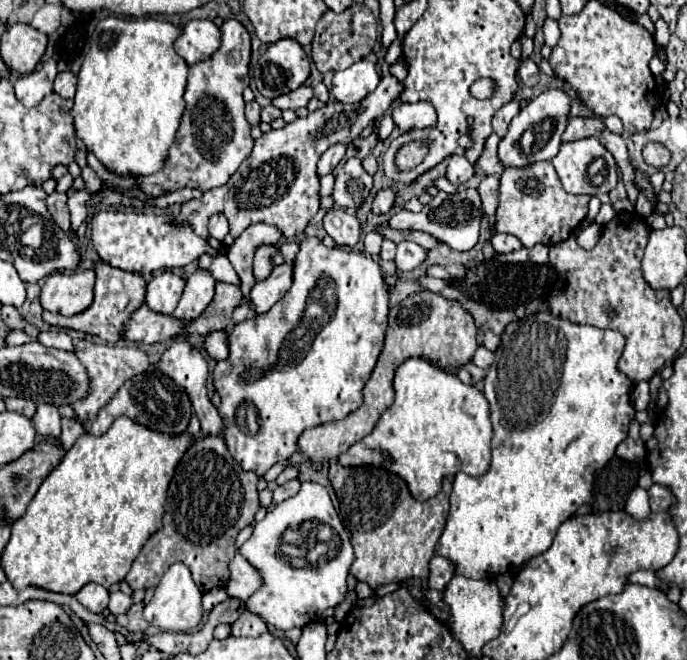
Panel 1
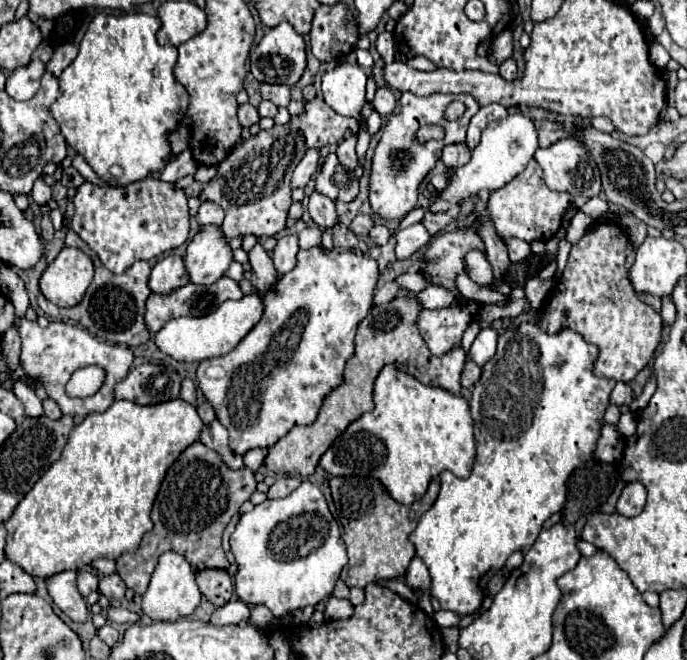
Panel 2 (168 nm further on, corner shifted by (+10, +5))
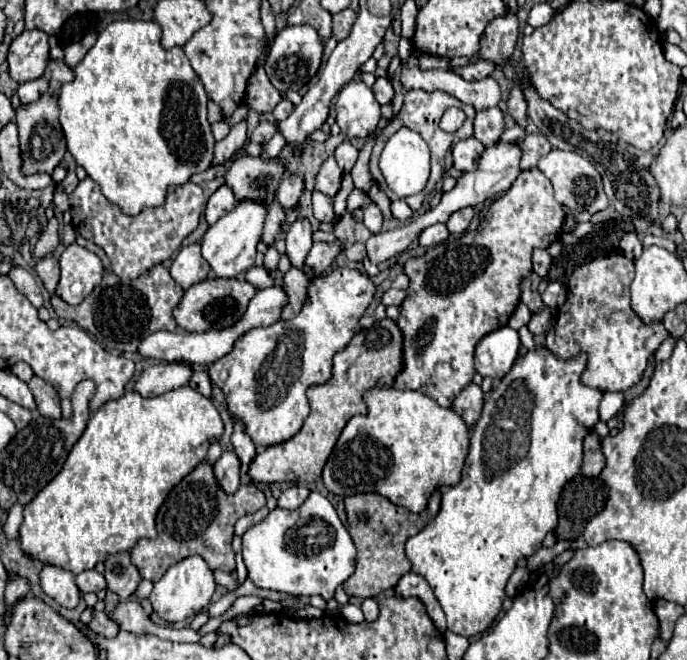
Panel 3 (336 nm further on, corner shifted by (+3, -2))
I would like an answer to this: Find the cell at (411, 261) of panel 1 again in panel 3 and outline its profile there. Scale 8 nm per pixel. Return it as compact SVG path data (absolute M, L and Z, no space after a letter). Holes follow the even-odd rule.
M437 223L433 227L427 227L421 235L419 235L419 245L421 247L433 247L433 245L439 245L443 243L445 239L449 237L449 231L443 223Z

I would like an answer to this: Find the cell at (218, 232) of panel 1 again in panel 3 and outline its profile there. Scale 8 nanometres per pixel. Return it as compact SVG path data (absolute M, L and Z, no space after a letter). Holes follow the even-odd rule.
M221 185L213 195L211 199L207 201L207 209L205 209L205 219L209 225L217 223L217 219L221 219L223 215L227 215L231 209L235 207L235 197L233 193L229 191L229 187Z

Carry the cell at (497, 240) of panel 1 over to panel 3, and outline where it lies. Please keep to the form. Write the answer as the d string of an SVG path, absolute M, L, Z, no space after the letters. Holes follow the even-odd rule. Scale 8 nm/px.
M535 249L533 251L533 271L545 277L549 271L549 265L551 265L551 255L545 249Z

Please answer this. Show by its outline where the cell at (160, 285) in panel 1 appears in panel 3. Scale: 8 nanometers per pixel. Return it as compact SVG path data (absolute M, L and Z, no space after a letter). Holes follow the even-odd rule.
M199 243L183 247L179 255L173 259L171 265L171 277L181 289L189 289L191 285L203 281L209 277L209 265L205 259L201 259L201 249Z

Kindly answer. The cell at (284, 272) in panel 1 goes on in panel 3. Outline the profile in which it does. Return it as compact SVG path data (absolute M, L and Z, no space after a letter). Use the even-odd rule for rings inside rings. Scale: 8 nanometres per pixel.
M299 217L291 225L285 241L287 241L287 257L291 261L291 267L305 269L305 257L307 257L307 253L311 249L311 243L313 243L311 241L311 225L309 225L309 221Z

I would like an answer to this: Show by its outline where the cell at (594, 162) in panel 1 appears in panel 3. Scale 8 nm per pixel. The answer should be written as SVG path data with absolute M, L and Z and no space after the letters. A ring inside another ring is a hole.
M553 149L549 155L545 155L545 157L539 159L539 171L551 181L551 185L555 189L555 199L559 203L563 203L565 207L569 207L571 211L575 211L575 213L579 213L579 211L597 213L597 211L609 207L609 199L607 199L607 195L603 191L601 175L581 155L577 155L573 151Z

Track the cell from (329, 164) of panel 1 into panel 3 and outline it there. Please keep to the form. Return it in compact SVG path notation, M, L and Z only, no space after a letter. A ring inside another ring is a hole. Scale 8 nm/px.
M289 175L285 177L285 183L281 183L281 191L279 191L279 203L285 209L291 209L299 203L301 193L305 189L305 179L303 175Z

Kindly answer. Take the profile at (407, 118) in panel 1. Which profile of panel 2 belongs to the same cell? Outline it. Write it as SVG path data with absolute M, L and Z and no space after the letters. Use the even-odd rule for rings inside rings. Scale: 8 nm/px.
M380 86L380 88L376 90L376 96L374 96L374 100L372 100L372 106L374 106L374 110L378 110L378 114L382 114L382 116L392 114L392 110L394 110L394 106L396 106L396 98L392 96L392 90L390 90L388 86Z

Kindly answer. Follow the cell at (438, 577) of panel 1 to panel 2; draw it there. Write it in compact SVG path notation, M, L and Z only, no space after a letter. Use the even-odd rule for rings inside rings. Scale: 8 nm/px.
M416 556L412 558L412 562L408 564L408 572L406 572L406 584L414 590L420 590L420 592L428 592L426 588L426 576L428 576L428 570L426 570L426 564Z

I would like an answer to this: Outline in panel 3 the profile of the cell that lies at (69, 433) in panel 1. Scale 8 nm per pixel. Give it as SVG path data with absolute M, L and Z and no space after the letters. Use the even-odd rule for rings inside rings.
M33 377L29 383L29 389L33 391L37 399L37 409L41 415L51 417L51 419L61 419L61 405L59 405L59 395L53 389L53 385L45 383L43 379Z

